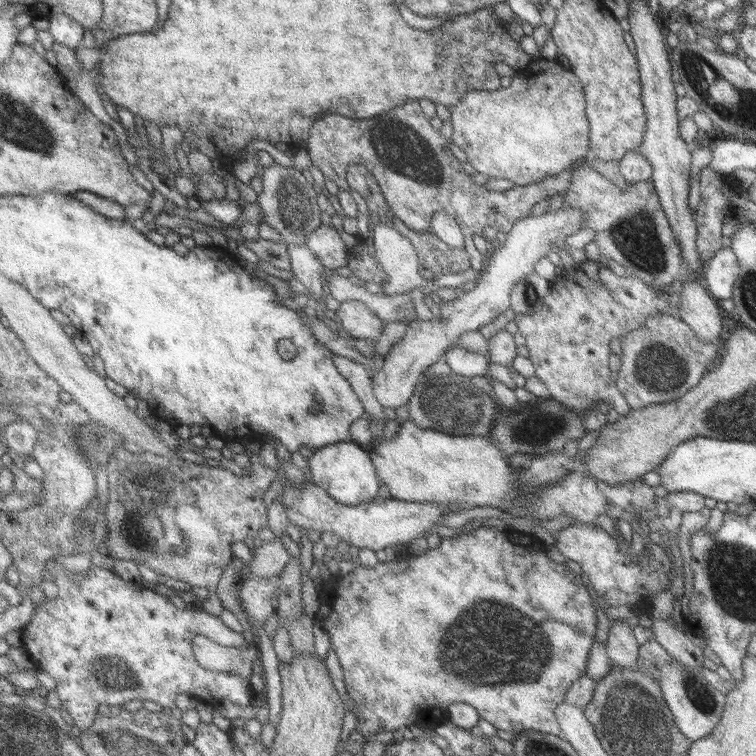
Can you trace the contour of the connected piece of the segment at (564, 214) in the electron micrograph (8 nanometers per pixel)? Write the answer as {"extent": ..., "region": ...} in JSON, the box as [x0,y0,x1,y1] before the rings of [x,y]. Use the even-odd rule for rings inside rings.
{"extent":[370,206,583,410],"region":[[[563,206],[555,212],[543,213],[538,217],[529,215],[525,218],[517,219],[511,225],[511,228],[506,233],[506,239],[502,243],[494,243],[489,246],[483,268],[474,280],[474,288],[467,291],[459,289],[454,299],[445,301],[445,303],[439,305],[439,315],[437,318],[432,317],[428,321],[415,319],[406,323],[403,338],[401,338],[400,342],[396,342],[390,348],[389,352],[383,356],[383,365],[370,378],[371,392],[382,408],[392,408],[395,410],[399,406],[407,404],[408,398],[411,396],[417,381],[420,380],[419,375],[431,366],[431,364],[439,360],[439,356],[456,344],[457,336],[463,334],[463,332],[467,332],[467,330],[477,331],[479,326],[485,326],[485,324],[491,322],[498,314],[504,313],[509,308],[510,292],[513,284],[534,272],[533,265],[535,262],[539,258],[547,256],[548,250],[554,249],[554,244],[557,240],[565,242],[565,237],[574,233],[581,226],[583,226],[583,216],[578,211],[567,209]]]}

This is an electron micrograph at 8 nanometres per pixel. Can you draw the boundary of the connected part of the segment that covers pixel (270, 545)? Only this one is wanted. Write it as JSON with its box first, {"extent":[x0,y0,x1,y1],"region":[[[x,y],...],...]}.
{"extent":[249,539,292,578],"region":[[[281,539],[264,541],[255,550],[253,561],[249,564],[250,576],[258,578],[272,578],[281,576],[287,564],[292,560],[292,555],[286,550]]]}

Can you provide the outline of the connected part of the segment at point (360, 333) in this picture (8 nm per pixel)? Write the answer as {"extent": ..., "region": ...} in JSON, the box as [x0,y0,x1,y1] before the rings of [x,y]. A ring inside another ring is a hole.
{"extent":[336,300,383,341],"region":[[[349,300],[339,303],[336,311],[337,322],[352,340],[377,341],[381,335],[383,324],[365,304]]]}

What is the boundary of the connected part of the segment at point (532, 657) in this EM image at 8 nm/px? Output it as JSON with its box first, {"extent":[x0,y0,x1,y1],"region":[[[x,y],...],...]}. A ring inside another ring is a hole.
{"extent":[316,525,596,739],"region":[[[483,525],[473,529],[470,534],[459,535],[457,538],[443,537],[437,548],[427,549],[423,552],[407,556],[405,560],[393,562],[379,562],[373,568],[359,566],[351,573],[341,575],[335,580],[335,588],[331,592],[331,578],[326,581],[318,581],[316,584],[319,601],[320,628],[323,628],[328,636],[330,647],[337,656],[340,667],[343,669],[343,684],[349,700],[357,706],[351,709],[355,716],[355,730],[367,739],[377,732],[394,731],[401,725],[409,726],[413,723],[419,711],[429,708],[431,716],[439,716],[447,710],[447,705],[456,702],[464,702],[472,706],[479,718],[489,722],[496,729],[504,730],[515,736],[519,732],[531,730],[543,734],[559,736],[559,729],[553,710],[563,700],[564,691],[571,682],[584,677],[585,665],[591,644],[593,644],[596,616],[593,608],[594,595],[589,588],[580,581],[576,569],[569,564],[555,564],[546,556],[547,547],[537,538],[522,534],[503,534],[497,532],[495,525]],[[495,536],[499,540],[497,544],[497,572],[495,572]]]}

